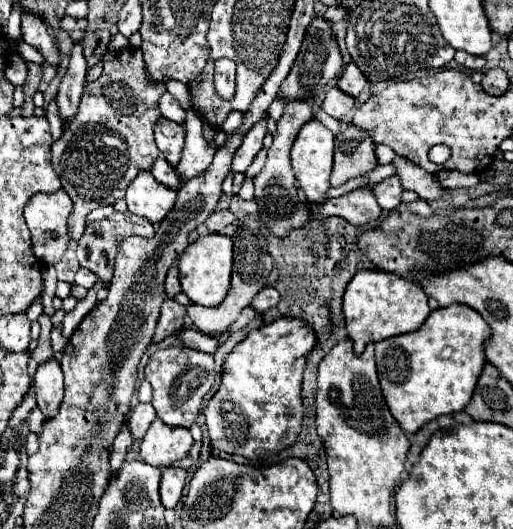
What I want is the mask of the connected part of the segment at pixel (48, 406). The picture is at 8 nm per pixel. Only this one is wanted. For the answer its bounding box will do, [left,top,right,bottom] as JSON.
[33,358,63,420]

